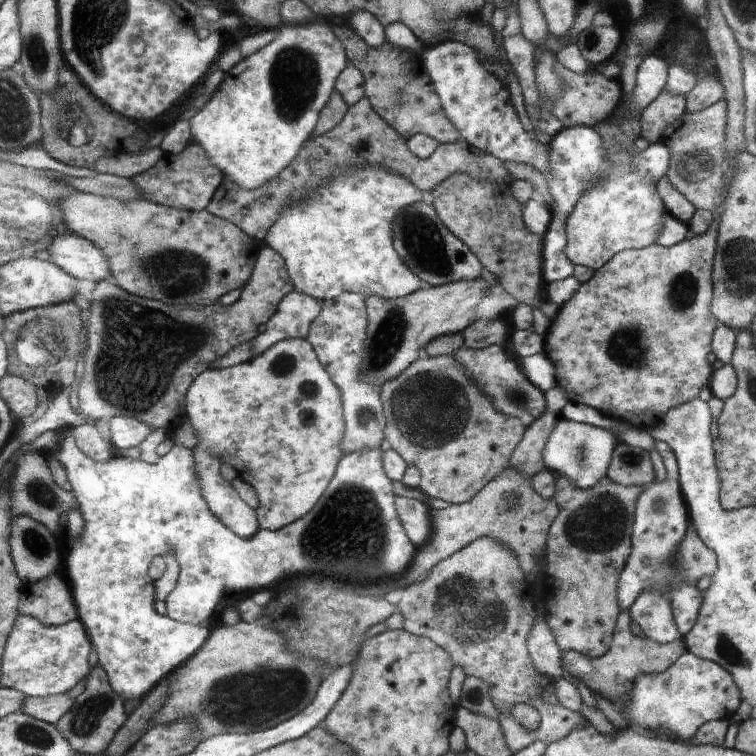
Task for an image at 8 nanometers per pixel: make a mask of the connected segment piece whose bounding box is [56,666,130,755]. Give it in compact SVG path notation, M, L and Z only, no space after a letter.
M98 666L92 672L86 690L77 698L77 706L63 716L56 725L78 753L91 755L106 753L122 727L129 722L130 715L126 710L125 698L114 690L108 676L108 671L104 670L104 666Z

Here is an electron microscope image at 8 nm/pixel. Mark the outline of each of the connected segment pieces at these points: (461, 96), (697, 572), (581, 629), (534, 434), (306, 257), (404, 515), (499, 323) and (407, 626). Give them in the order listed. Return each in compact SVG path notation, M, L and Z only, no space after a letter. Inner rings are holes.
M450 40L439 41L424 48L422 57L444 114L464 140L498 157L503 163L512 161L532 165L549 177L548 146L536 144L530 138L511 102L507 84L486 70L474 48Z
M689 526L678 554L677 569L685 581L698 582L703 576L712 576L718 570L717 554Z
M554 472L553 474L556 476L555 484L557 485L554 498L559 511L548 534L547 577L540 586L541 597L546 604L548 614L545 622L556 637L561 650L599 657L605 655L613 644L613 635L621 614L618 582L624 574L625 564L632 554L635 508L637 508L637 500L646 486L618 484L606 474L600 483L583 489L564 473Z
M554 386L546 392L546 400L550 400L550 412L545 412L526 426L523 439L509 460L508 465L516 467L519 471L536 474L545 468L544 447L566 404L566 394L560 386Z
M371 163L364 164L365 169L355 169L352 173L345 173L335 177L328 185L324 184L321 189L317 189L318 196L314 196L308 204L302 204L298 208L292 208L290 212L286 212L286 216L279 216L274 224L271 224L270 231L264 238L264 244L280 253L287 264L289 275L293 279L293 284L299 293L306 293L308 296L314 297L316 300L325 301L337 299L342 293L355 292L366 295L383 296L387 299L396 299L397 297L405 297L412 294L414 291L420 290L421 279L408 267L397 253L397 249L393 247L393 222L394 217L401 213L401 210L409 207L410 204L417 203L420 199L428 199L427 194L416 188L405 177L401 177L392 171L381 169L380 165L372 165Z
M397 496L395 498L395 507L409 539L419 549L430 538L430 509L418 499Z
M498 316L494 319L479 319L461 333L463 334L464 345L473 349L483 349L492 345L507 345L510 331L506 316Z
M482 537L473 540L468 547L464 547L456 554L442 559L423 576L423 579L406 586L397 605L397 610L402 613L403 629L406 632L428 637L441 645L451 656L453 664L464 669L466 676L481 678L489 686L489 695L501 714L498 720L501 720L499 723L504 730L506 744L509 745L513 755L536 741L548 744L563 739L574 727L586 721L579 712L561 705L556 693L555 682L558 679L544 676L534 668L528 647L530 634L537 624L534 594L534 586L526 580L515 554L498 541ZM518 703L526 703L539 710L541 721L536 730L525 729L511 718L509 710L513 704Z

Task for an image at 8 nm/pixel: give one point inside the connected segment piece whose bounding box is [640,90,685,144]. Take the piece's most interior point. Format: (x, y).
(654, 118)

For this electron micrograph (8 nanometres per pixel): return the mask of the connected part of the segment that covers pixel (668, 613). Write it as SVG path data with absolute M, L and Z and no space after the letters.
M651 591L643 593L629 608L632 620L639 624L644 636L660 644L683 637L669 600L661 591Z

